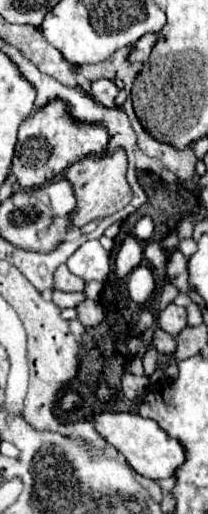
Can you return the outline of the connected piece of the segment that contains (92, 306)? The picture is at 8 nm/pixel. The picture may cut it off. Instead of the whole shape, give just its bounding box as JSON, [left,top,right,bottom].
[77,301,105,327]

